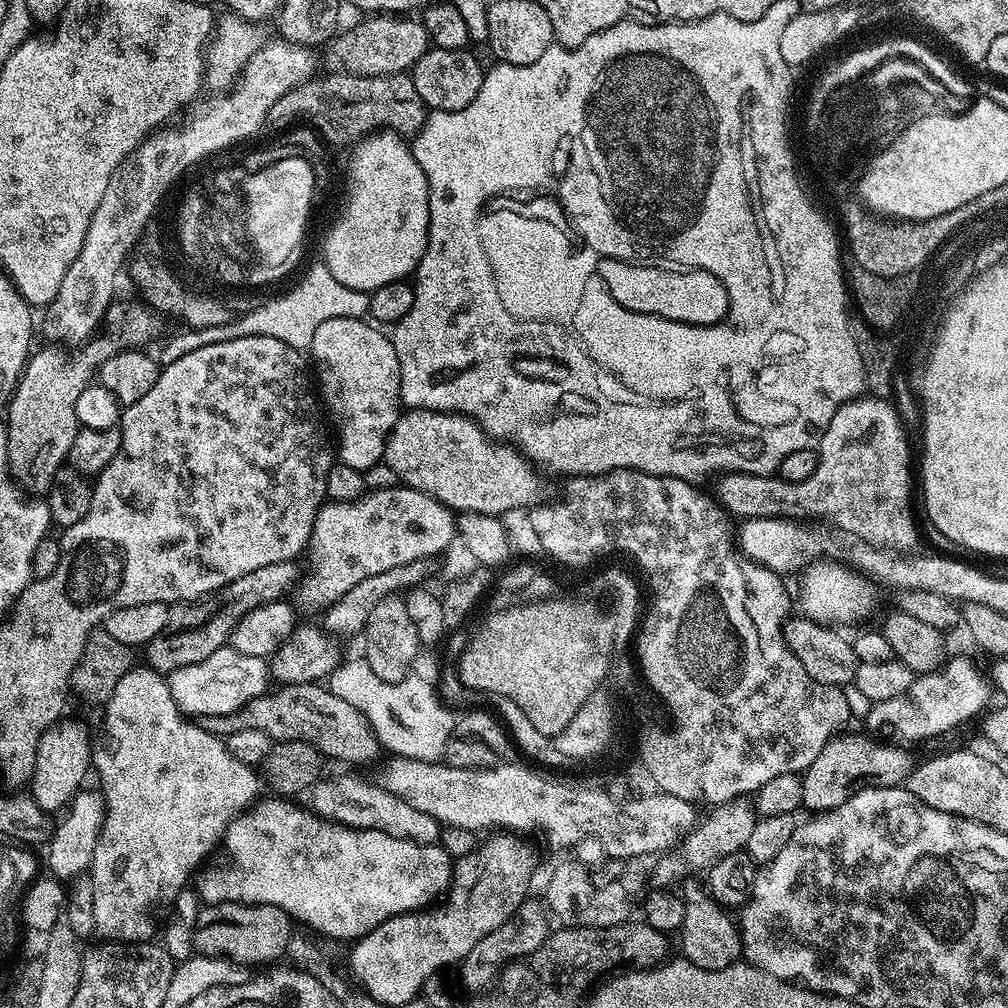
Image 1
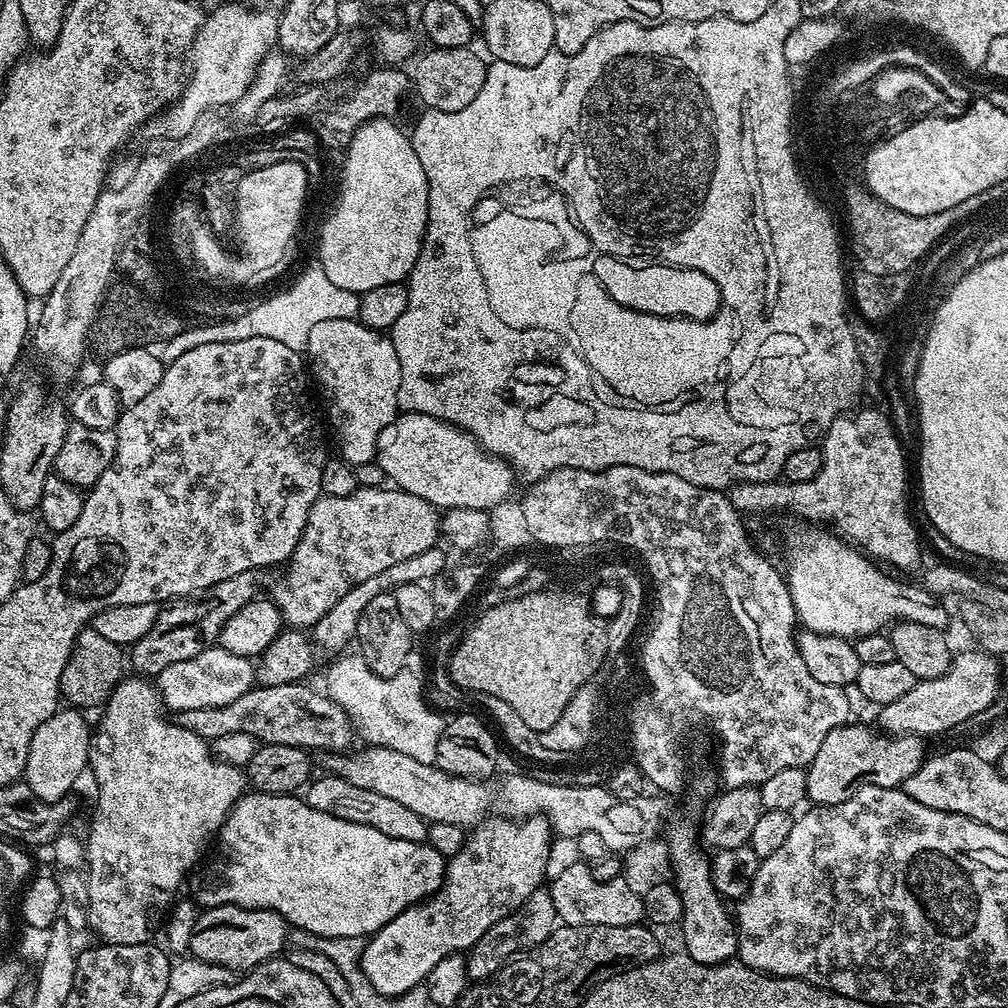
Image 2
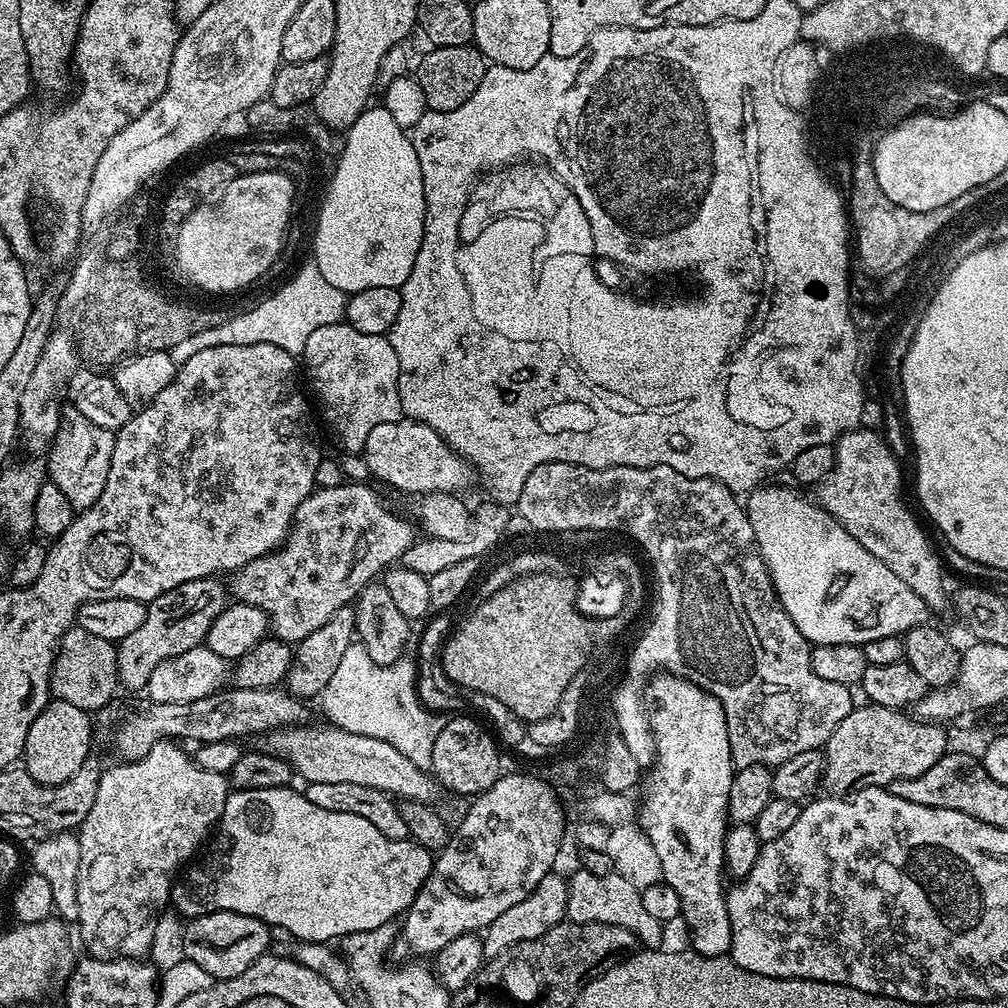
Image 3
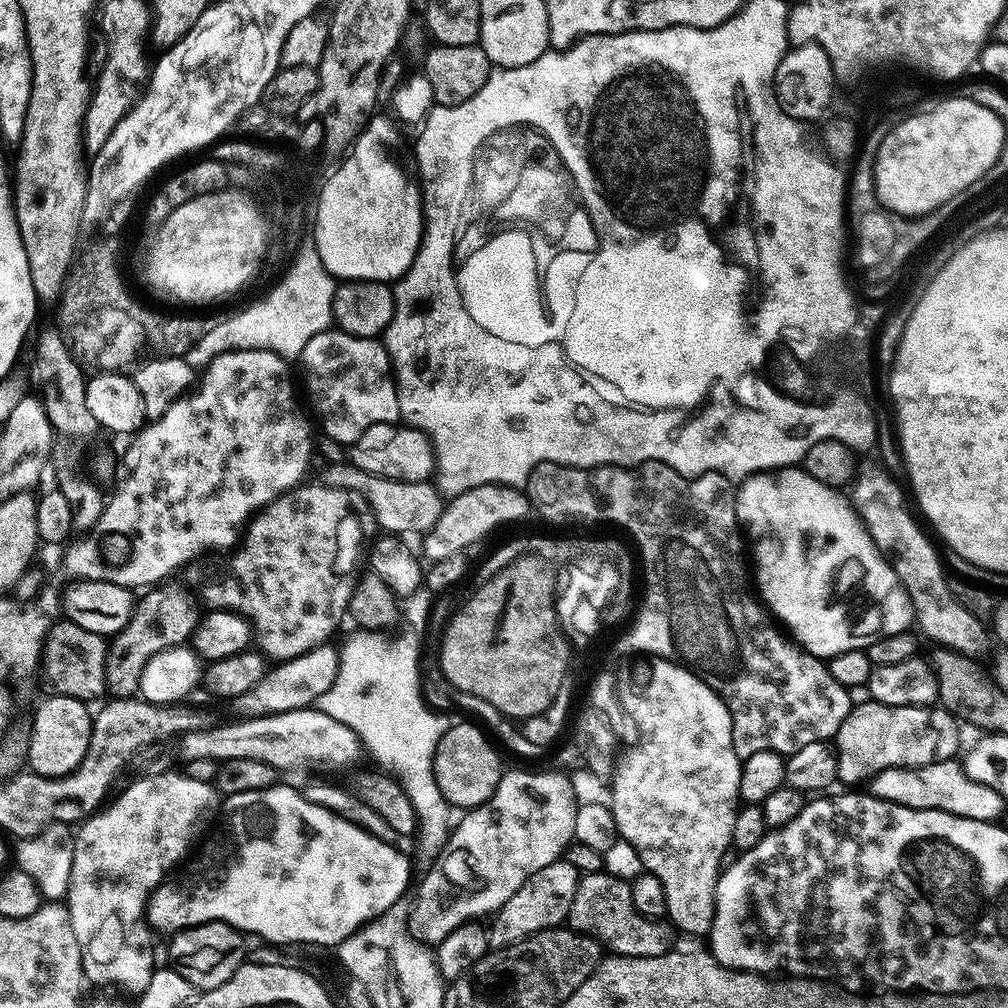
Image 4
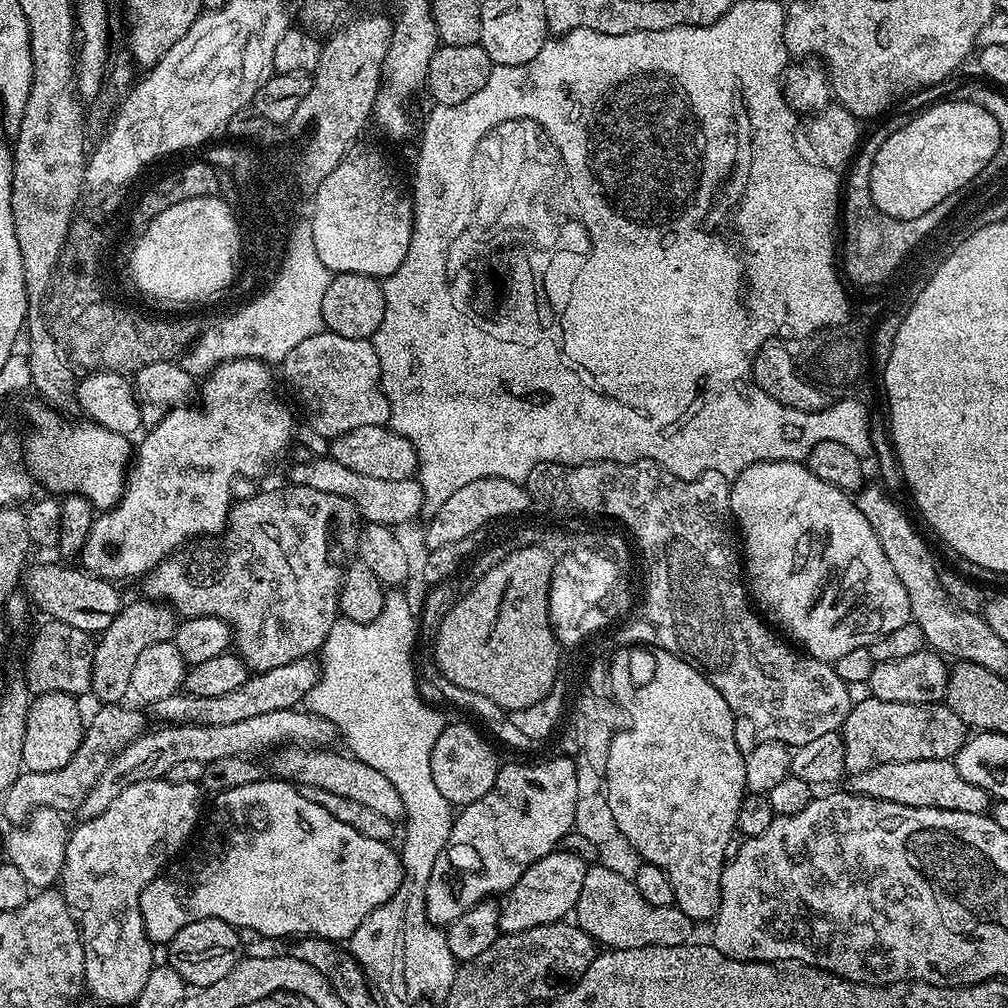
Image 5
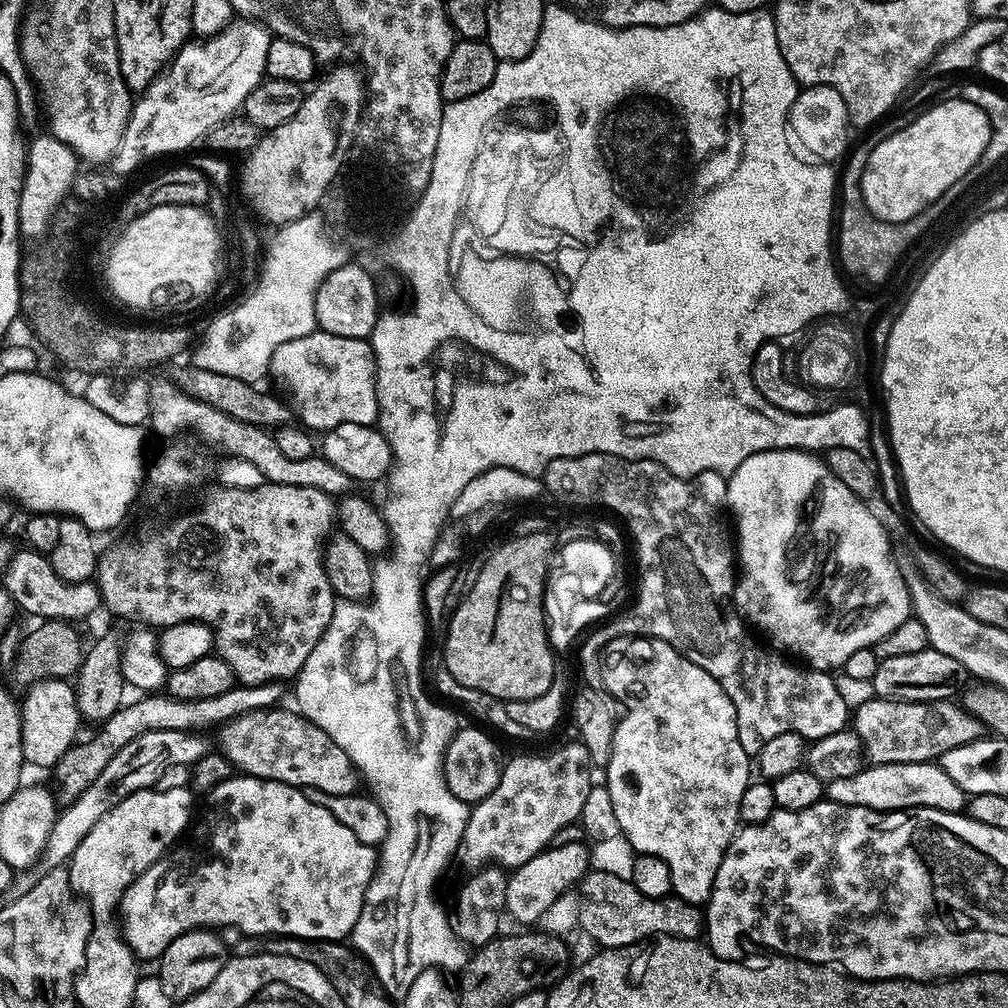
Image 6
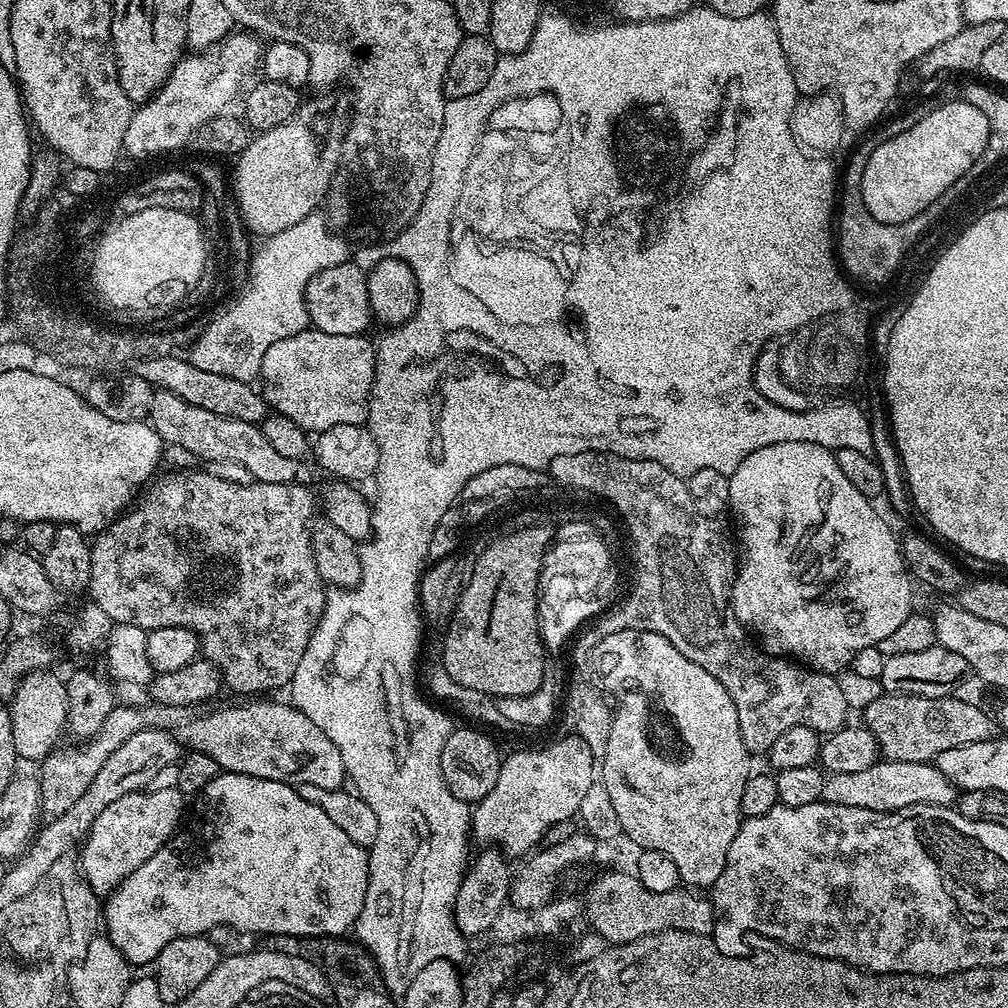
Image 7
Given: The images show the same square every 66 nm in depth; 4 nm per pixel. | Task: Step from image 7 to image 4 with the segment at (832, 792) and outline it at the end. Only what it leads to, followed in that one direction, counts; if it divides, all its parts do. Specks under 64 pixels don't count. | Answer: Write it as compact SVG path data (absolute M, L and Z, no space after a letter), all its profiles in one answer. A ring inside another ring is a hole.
M955 759L939 760L921 768L891 768L882 770L870 781L871 795L882 798L886 802L894 802L898 806L906 806L914 810L942 810L946 814L954 814L962 818L975 820L999 821L1004 812L1006 801L998 790L990 790L990 786L982 786L982 782L974 782L964 769L963 763Z

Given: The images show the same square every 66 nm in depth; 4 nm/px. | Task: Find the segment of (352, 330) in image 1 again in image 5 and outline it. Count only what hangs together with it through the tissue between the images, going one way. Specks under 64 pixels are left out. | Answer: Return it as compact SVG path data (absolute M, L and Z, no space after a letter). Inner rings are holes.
M322 330L306 342L298 342L294 350L282 362L282 368L308 415L307 423L318 434L335 438L346 434L350 430L358 430L358 426L387 425L390 421L390 402L384 388L380 384L380 363L376 346L372 340L355 340L354 338L342 338L342 334L334 334Z

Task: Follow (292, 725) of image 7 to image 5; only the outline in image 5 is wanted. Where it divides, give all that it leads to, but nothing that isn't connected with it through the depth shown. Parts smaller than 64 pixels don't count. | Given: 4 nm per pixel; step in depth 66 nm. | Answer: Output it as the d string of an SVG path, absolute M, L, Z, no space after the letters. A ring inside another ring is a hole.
M328 746L281 747L272 760L272 768L276 771L273 773L296 786L330 790L332 794L342 794L342 798L350 798L350 802L362 802L362 806L375 810L387 820L400 822L405 819L402 798L399 797L398 790L394 790L386 774L374 770L374 766L366 766L366 762L357 760L351 754L342 756L338 752L331 752L332 750Z

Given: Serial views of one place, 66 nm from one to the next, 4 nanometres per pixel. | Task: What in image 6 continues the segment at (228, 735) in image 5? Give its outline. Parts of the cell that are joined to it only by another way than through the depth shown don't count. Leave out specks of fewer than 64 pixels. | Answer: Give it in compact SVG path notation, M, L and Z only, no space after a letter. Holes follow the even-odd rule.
M162 730L159 734L143 732L138 738L134 738L132 746L139 749L146 744L148 756L129 767L116 770L114 768L112 771L110 768L102 770L102 774L98 774L98 778L94 778L94 782L90 786L86 786L86 790L82 790L80 797L71 801L65 812L63 809L57 815L56 824L47 838L44 853L46 861L48 860L47 867L60 868L67 865L68 861L72 859L74 850L78 850L78 842L82 842L82 838L86 838L86 834L90 834L94 822L102 819L111 808L118 806L118 802L122 802L131 792L141 792L144 788L155 788L158 778L162 774L162 770L166 770L166 766L197 764L210 751L210 744L207 744L200 736L203 735L183 736L174 730Z

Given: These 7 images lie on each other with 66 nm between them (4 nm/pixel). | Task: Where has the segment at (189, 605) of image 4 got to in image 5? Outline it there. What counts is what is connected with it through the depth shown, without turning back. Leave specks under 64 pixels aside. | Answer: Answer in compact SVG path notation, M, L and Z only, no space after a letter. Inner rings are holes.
M147 598L139 599L133 604L125 603L110 622L110 626L106 626L96 640L91 695L97 696L101 705L121 703L125 699L124 695L129 695L132 686L130 674L134 674L134 666L146 646L154 646L175 637L178 627L177 613L167 603Z

